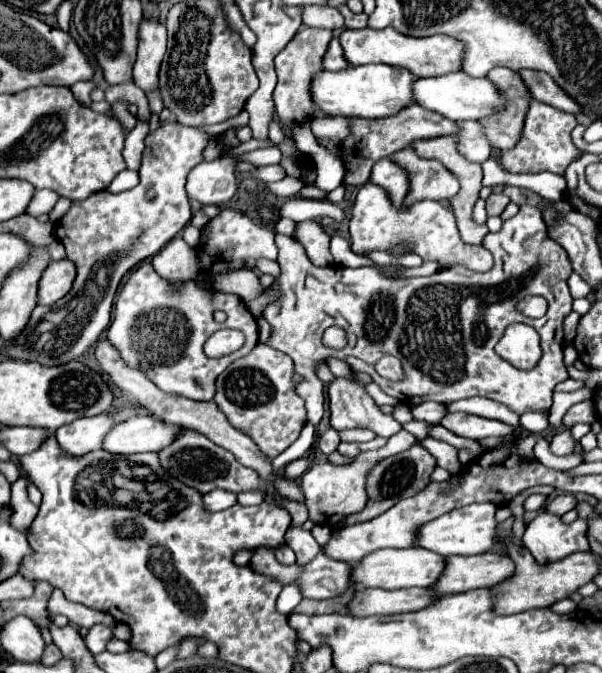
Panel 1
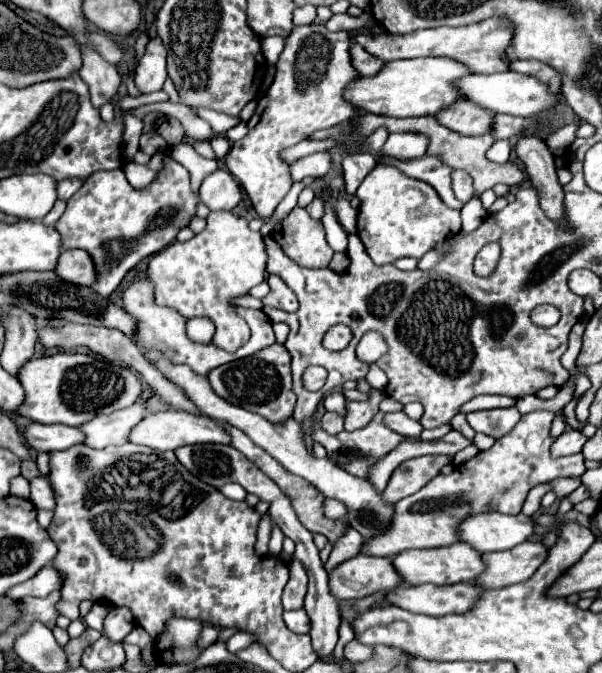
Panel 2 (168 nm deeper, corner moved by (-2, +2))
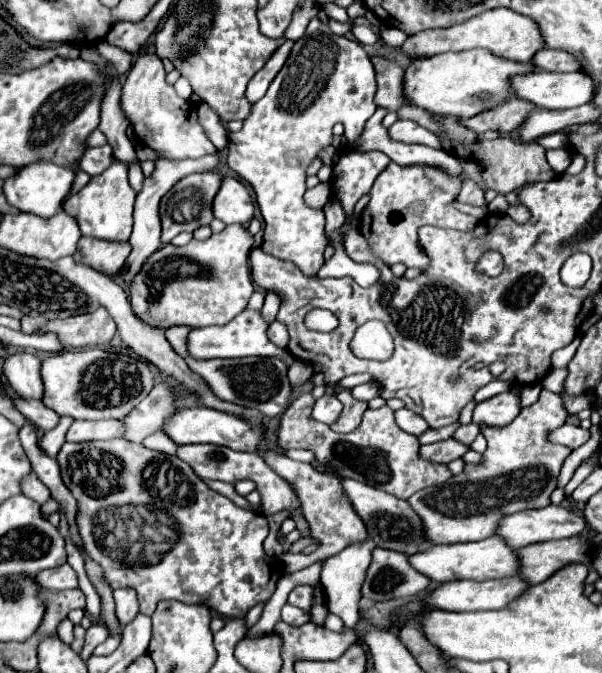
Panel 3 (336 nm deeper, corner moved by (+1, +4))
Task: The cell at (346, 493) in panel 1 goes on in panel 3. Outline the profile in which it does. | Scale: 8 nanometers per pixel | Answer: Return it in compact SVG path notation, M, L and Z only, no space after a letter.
M467 424L467 426L459 426L457 432L453 434L453 438L465 446L471 446L471 442L477 438L479 434L479 426L477 424Z

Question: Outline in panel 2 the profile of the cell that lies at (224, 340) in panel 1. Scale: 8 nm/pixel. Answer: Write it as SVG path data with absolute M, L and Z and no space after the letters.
M210 212L208 224L200 234L196 234L188 242L172 242L168 248L154 254L148 264L146 276L150 282L154 282L154 302L158 302L160 306L174 308L184 318L186 318L186 310L200 310L200 316L210 318L216 326L216 334L212 342L222 350L234 352L250 338L248 324L244 322L244 318L236 314L234 300L246 296L250 288L260 284L265 279L265 272L266 248L260 232L252 232L248 228L248 220L244 220L242 216L236 216L232 212Z

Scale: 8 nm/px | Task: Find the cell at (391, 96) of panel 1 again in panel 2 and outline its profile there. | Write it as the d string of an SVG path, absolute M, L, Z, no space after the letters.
M414 58L414 60L394 60L384 66L372 78L358 78L348 84L344 98L358 108L372 112L372 114L386 114L386 116L434 116L444 106L452 106L454 102L462 100L456 94L456 80L472 74L462 66L462 62L454 62L450 58Z

